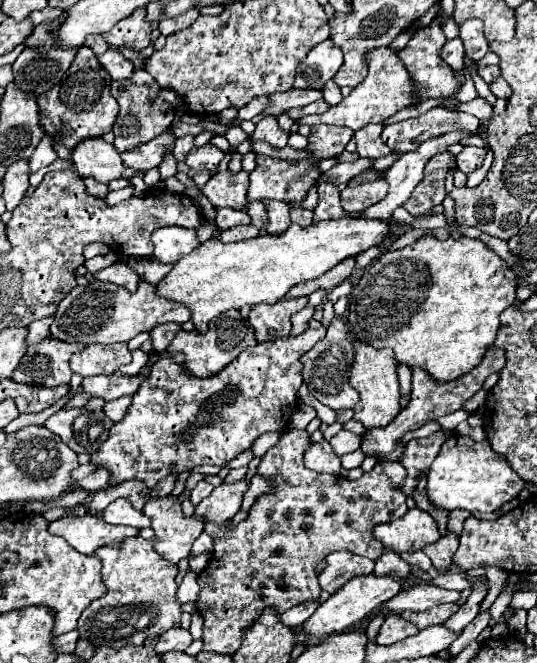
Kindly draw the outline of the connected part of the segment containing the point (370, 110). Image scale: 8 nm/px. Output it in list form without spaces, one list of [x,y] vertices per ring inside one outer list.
[[[382,47],[382,49],[374,49],[368,53],[368,75],[366,79],[352,89],[352,93],[348,97],[344,97],[338,105],[330,107],[326,113],[322,115],[306,115],[304,119],[296,121],[298,125],[320,125],[320,123],[330,123],[330,125],[342,125],[342,127],[350,127],[354,131],[362,129],[368,123],[380,123],[386,117],[394,115],[396,111],[412,105],[412,97],[410,93],[414,91],[412,81],[408,77],[408,71],[404,69],[402,61],[398,59],[396,51],[392,51],[390,47]]]

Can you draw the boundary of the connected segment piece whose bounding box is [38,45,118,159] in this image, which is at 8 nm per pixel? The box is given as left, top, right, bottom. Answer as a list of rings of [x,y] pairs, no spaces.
[[[82,45],[72,65],[68,67],[68,75],[64,77],[64,81],[38,97],[40,125],[46,135],[52,135],[54,151],[60,159],[70,159],[70,151],[84,139],[102,137],[112,129],[112,123],[118,115],[118,103],[110,93],[110,83],[112,79],[108,71],[100,67],[94,51]]]

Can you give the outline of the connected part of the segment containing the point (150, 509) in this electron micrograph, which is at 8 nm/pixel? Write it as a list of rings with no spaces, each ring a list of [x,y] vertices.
[[[170,495],[164,499],[150,499],[142,511],[152,519],[152,531],[156,539],[154,551],[170,563],[186,559],[194,541],[204,531],[202,519],[184,517],[180,501]]]

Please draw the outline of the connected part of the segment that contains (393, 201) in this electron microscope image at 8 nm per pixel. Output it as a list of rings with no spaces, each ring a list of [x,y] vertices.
[[[452,131],[452,133],[448,133],[448,135],[440,135],[440,137],[434,137],[434,139],[424,141],[416,151],[404,153],[404,155],[384,173],[384,179],[386,179],[388,185],[390,185],[388,195],[386,195],[380,203],[368,207],[364,213],[360,213],[360,215],[356,215],[356,217],[360,217],[360,219],[380,219],[380,221],[384,221],[384,223],[392,223],[392,213],[394,213],[394,209],[402,207],[402,205],[408,201],[408,197],[410,197],[410,193],[414,191],[416,183],[420,183],[420,179],[422,179],[422,175],[424,175],[424,167],[426,167],[428,159],[430,159],[432,155],[438,155],[438,153],[448,151],[448,147],[454,145],[456,141],[460,141],[462,137],[470,137],[470,135],[468,135],[466,131]]]

